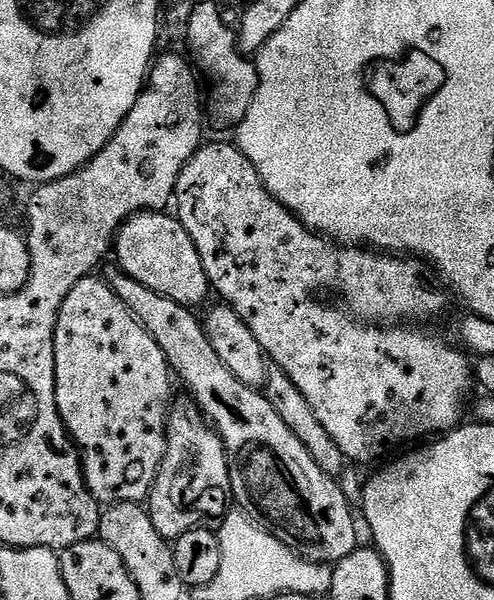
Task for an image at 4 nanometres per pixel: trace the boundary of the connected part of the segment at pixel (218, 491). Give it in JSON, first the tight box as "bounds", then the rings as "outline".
{"bounds":[146,399,230,539],"outline":[[[191,399],[173,400],[168,411],[166,451],[146,508],[152,516],[158,535],[175,539],[191,529],[202,529],[219,523],[230,512],[230,471],[224,443],[204,418],[204,412]]]}

